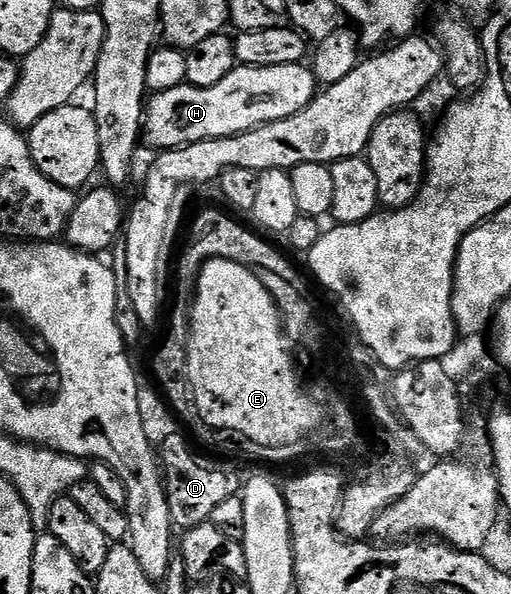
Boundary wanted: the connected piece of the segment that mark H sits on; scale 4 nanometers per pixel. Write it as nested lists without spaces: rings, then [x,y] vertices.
[[[302,63],[271,67],[235,67],[224,81],[211,87],[183,85],[157,92],[145,104],[144,139],[162,151],[173,151],[189,143],[239,135],[257,127],[292,117],[314,100],[320,84],[313,70]]]

